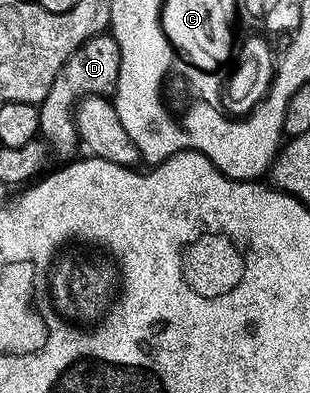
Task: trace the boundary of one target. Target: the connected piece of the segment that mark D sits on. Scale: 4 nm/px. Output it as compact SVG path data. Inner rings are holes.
M104 32L93 36L57 72L49 92L43 97L39 107L39 132L42 141L49 144L52 155L55 154L62 160L71 160L80 153L81 141L79 130L75 126L75 112L73 107L80 100L92 96L107 96L114 91L117 84L117 76L121 68L121 56L119 55L119 45L117 40L109 32Z

